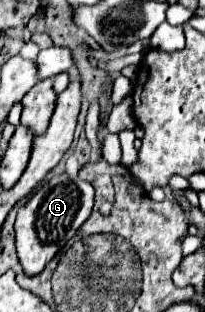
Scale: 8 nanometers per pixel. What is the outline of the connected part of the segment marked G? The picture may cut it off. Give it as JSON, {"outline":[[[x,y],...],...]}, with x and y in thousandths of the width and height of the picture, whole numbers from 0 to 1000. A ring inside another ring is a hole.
{"outline":[[[254,564],[176,596],[146,641],[98,660],[78,699],[78,801],[127,885],[195,878],[224,846],[361,763],[371,737],[439,699],[459,660],[459,603],[410,577],[332,577],[302,564]]]}

